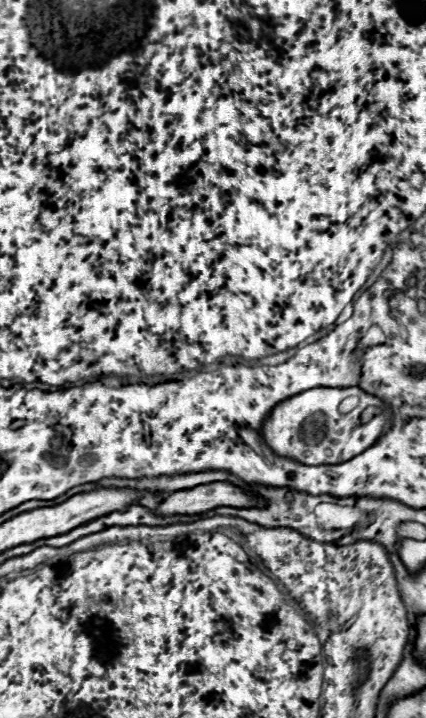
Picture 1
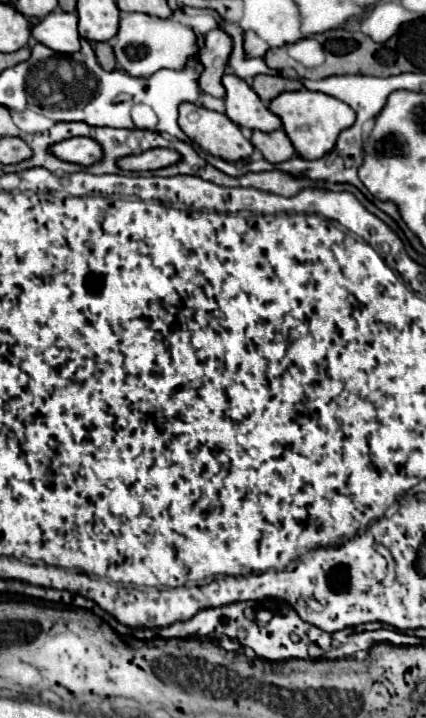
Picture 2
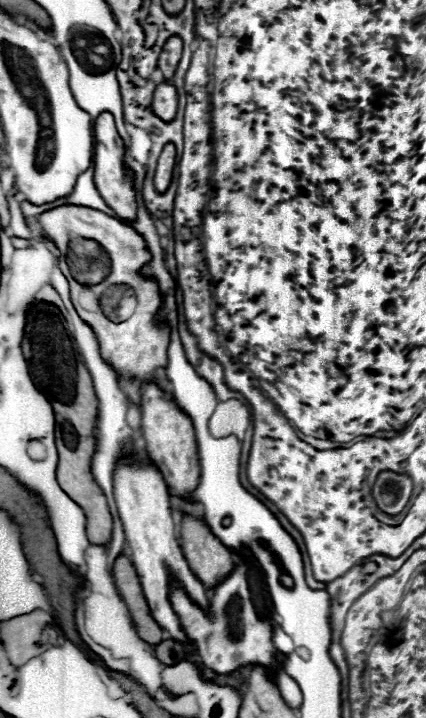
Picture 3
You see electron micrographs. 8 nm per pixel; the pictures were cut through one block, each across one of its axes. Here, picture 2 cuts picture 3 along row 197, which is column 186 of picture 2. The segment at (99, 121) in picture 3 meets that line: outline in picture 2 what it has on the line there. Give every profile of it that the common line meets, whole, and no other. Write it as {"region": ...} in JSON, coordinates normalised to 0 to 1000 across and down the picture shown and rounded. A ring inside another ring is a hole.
{"region":[[[423,145],[423,162],[418,162],[418,173],[427,178],[427,184],[451,195],[460,198],[469,206],[479,206],[484,212],[521,220],[521,223],[535,223],[535,226],[559,226],[559,223],[577,223],[587,220],[596,203],[587,201],[582,192],[573,192],[568,181],[559,173],[549,173],[531,159],[516,159],[516,156],[502,156],[502,153],[488,153],[469,145]]]}

